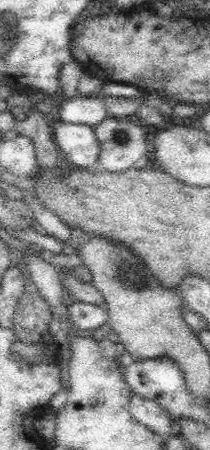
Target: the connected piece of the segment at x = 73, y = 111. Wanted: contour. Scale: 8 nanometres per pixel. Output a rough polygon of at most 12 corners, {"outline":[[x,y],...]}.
{"outline":[[103,98],[63,100],[56,120],[94,126],[107,117]]}

